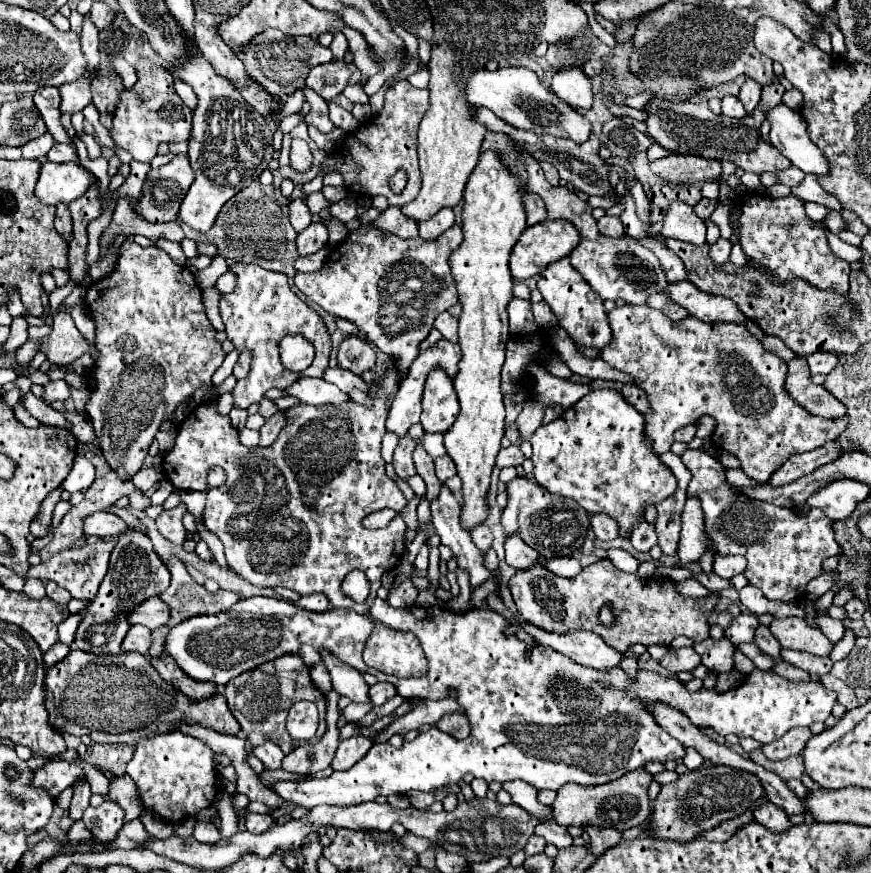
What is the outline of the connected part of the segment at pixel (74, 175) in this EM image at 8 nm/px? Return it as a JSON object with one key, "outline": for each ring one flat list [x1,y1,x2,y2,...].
{"outline":[[44,161,40,169,40,179,36,183,36,197,46,205,72,203,82,197,96,177,76,163,52,163]]}

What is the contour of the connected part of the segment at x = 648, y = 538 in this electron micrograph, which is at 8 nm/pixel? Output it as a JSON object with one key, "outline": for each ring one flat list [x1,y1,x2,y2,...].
{"outline":[[645,518,640,519,640,521,636,523,636,527,634,527,630,541,632,541,632,545,634,545,636,551,640,551,640,553,650,551,650,547,657,544,654,525,649,524]]}

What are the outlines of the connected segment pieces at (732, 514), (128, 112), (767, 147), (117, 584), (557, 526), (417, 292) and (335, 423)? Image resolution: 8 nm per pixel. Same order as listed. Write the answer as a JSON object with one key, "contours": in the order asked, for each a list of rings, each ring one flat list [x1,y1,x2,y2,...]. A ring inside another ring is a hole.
{"contours":[[[686,449,680,459,692,473,688,495,698,495,702,501,706,529,714,535,714,543,718,543,718,555,744,555,748,559,744,575,766,599,796,601,804,595,808,581,822,573,822,561,842,553,840,545,834,541,832,519,826,519,822,511,812,509,808,515,798,515,792,509,740,497,736,487,726,481,722,463,700,449]],[[138,59,134,63,138,81,132,89,124,89,120,93,120,101,116,111,112,113,112,129,110,137,122,149,126,149,136,161,150,163,156,155,156,147,160,143,188,141,192,131,192,111,182,103,182,99,174,91,174,77,162,65,156,65,150,59]],[[706,101,700,103,646,103,644,107,648,115,648,131,656,143,660,143,666,149,676,149,678,153,692,153,702,155,708,159,730,159,744,171,752,173,766,173,766,171,784,171,792,167,790,159,786,159,774,145,766,143,760,135,760,121,754,119,754,115,744,119,730,119,724,115,714,115,708,109]],[[126,529,120,535,120,541,110,557,108,573,100,585,98,595,86,607,86,617,80,621,74,645,80,651,96,653,96,655,118,655,122,639,130,625,126,623,126,615,130,607,142,603,142,599,160,595,170,585,170,571,160,561,160,557,152,549,152,541,140,529]],[[516,477,508,483,508,505,502,513,502,525,506,535,518,531,526,543,544,545,546,559,552,559,572,555,576,549,582,547,590,529,590,515,582,511,582,507,578,507,574,499,566,499,562,495,550,495,538,483,526,477]],[[370,223,362,224,356,231,351,231,348,241,340,243,334,249,324,267,314,273,296,273,296,287,314,303,318,303,326,313,334,317,342,317,354,323,366,337,386,355,400,359,400,369,408,371,410,363,420,353,420,343,428,337,432,323,438,311,446,311,454,303,458,303,458,293,454,287,454,279,450,275,448,257,462,243,462,227,454,225,450,231,440,235,436,241,416,239,400,239,392,233,384,237,382,229,372,229]],[[390,359,384,369,382,383,370,383,368,395,374,401,372,407,352,401,346,401,342,405,312,407,300,403,290,407,288,421,282,427,282,435,272,447,266,449,256,447,252,451,244,447,239,441,237,429,229,423,231,420,228,415,216,413,214,401,202,403,186,417,184,423,180,423,176,443,172,451,166,453,162,467,176,489,206,491,204,525,208,525,208,531,222,541,226,563,232,571,258,587,286,587,300,595,324,593,332,607,348,607,366,615,380,587,382,573,394,569,406,551,406,523,402,519,392,519,384,529,364,529,362,525,362,519,374,511,392,509,400,513,406,505,402,491,392,479,388,479,384,461,380,457,380,441,386,433,384,421,388,417,386,401,394,397,400,381,402,373,398,369,398,363],[212,465,220,465,226,471,228,479,220,489,208,489,206,485,206,473],[354,569,364,571,370,581,370,595,364,603,354,603,340,591,344,577]]]}

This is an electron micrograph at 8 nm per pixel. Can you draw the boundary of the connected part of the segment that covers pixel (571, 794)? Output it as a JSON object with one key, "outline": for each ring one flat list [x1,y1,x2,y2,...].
{"outline":[[644,769,630,771,622,779,616,779,614,783,606,785,578,785,578,783,566,783,558,789,558,797,554,799,554,821,558,825,570,827,612,827,618,831,626,831,630,827,642,825,650,817,650,805,648,805,648,785,652,783,652,775]]}

